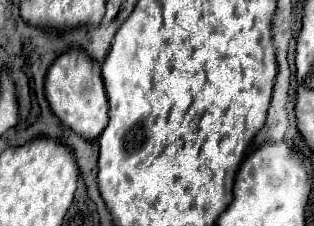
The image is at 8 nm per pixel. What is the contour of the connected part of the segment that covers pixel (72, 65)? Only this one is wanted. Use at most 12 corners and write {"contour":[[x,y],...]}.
{"contour":[[78,47],[46,75],[60,123],[84,139],[108,125],[108,99]]}

